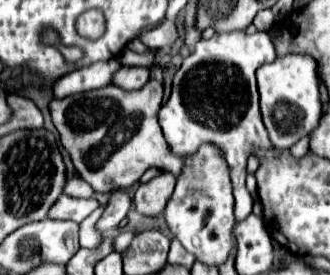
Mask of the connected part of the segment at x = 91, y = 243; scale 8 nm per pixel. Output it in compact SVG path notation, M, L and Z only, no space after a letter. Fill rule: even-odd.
M99 207L97 211L93 211L79 227L79 243L81 243L81 247L87 247L87 249L95 249L97 247L97 243L101 243L101 235L95 231L95 223L97 223L97 219L99 219L99 215L103 213L103 207Z

